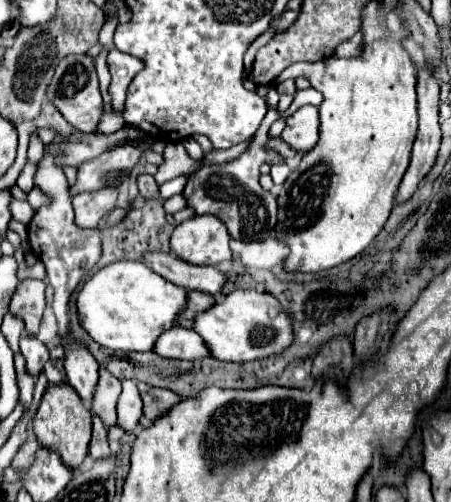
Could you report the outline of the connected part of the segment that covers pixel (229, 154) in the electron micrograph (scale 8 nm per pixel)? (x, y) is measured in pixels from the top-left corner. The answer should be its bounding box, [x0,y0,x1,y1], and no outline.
[204,141,250,165]

